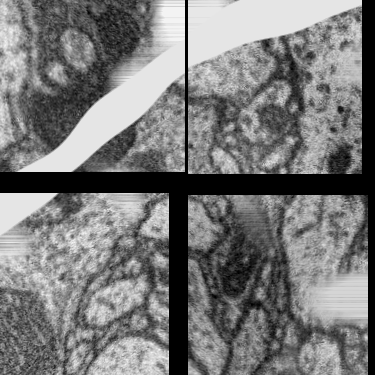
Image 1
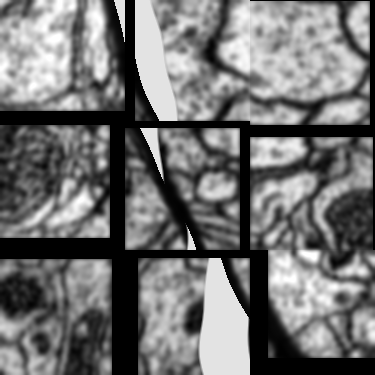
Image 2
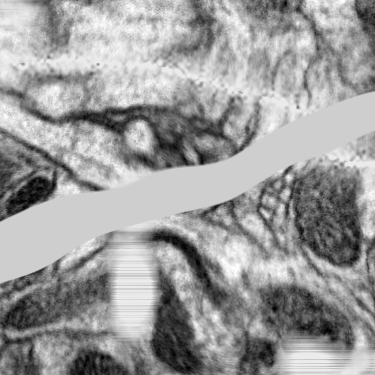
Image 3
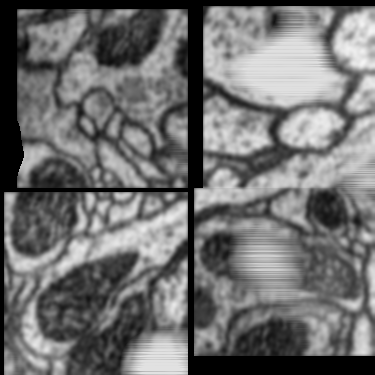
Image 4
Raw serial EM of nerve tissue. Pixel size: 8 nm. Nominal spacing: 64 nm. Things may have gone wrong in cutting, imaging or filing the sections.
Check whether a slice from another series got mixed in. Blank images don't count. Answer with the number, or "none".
1

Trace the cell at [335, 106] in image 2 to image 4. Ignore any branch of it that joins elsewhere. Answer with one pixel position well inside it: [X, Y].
[313, 129]

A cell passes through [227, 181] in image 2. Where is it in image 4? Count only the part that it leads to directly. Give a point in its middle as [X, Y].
[222, 183]

